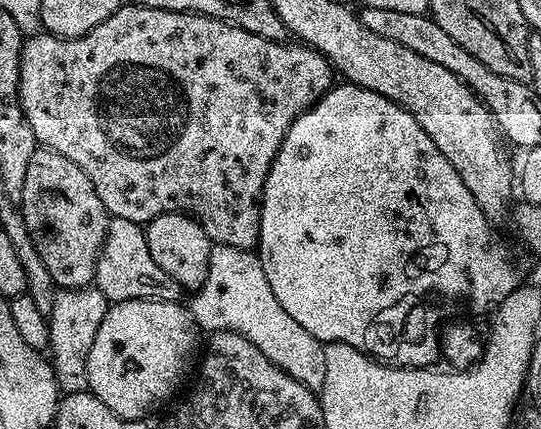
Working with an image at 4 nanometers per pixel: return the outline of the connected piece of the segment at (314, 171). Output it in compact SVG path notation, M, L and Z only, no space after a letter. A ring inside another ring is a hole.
M350 84L332 85L315 103L297 116L297 120L289 128L277 156L267 173L263 185L263 200L259 204L259 245L257 253L265 268L265 280L269 280L269 288L273 288L273 296L277 296L277 304L309 332L318 342L340 342L357 348L362 354L388 363L392 366L418 368L429 366L436 361L439 354L439 334L435 329L442 324L443 318L459 313L475 316L484 308L489 308L497 300L506 300L521 284L519 266L505 243L499 242L495 235L496 227L481 212L477 200L473 200L473 192L465 188L461 176L457 176L457 168L437 152L437 144L425 136L425 128L405 112L393 100L381 96L377 92L369 92L369 88Z

